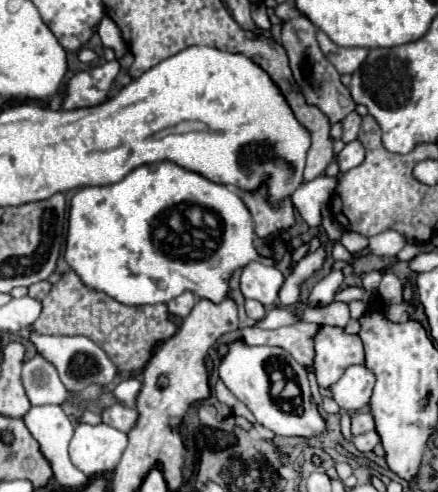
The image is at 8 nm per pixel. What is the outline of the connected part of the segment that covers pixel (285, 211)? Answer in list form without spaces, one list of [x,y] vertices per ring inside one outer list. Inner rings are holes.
[[[260,188],[258,192],[242,192],[242,198],[254,218],[256,234],[260,238],[270,238],[282,230],[288,230],[294,224],[290,200],[284,200],[280,206],[270,206],[266,202],[264,188]]]

